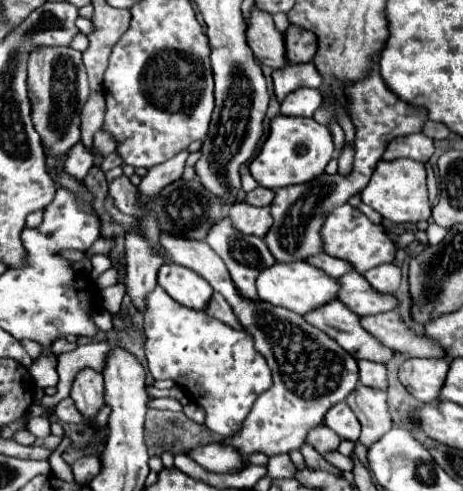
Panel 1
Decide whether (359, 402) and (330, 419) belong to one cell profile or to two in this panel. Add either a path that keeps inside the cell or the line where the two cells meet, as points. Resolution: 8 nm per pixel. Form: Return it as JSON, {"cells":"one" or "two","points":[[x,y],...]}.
{"cells":"two","points":[[345,401],[349,405],[349,408],[354,412],[354,415],[356,415],[356,417],[358,418],[358,421],[360,422],[361,435],[359,440]]}

